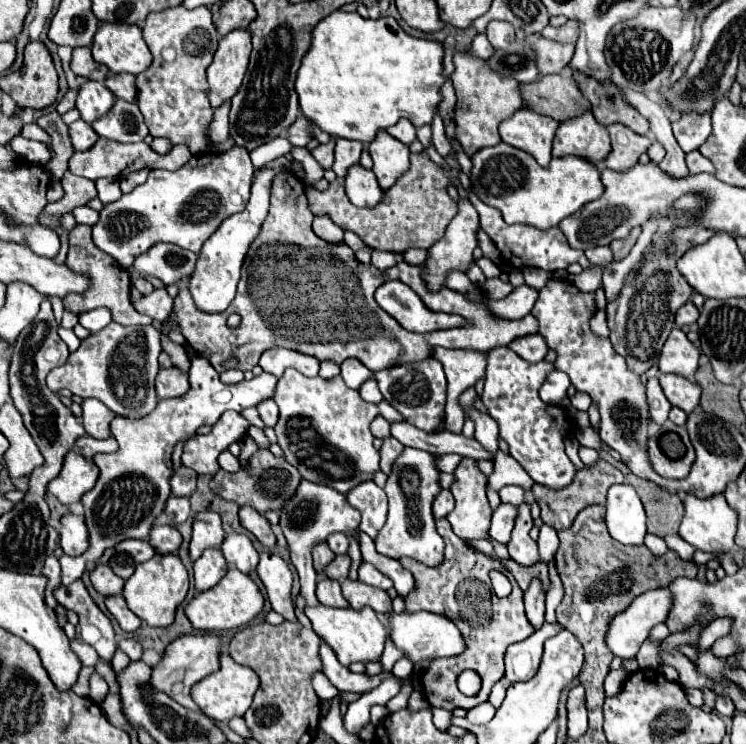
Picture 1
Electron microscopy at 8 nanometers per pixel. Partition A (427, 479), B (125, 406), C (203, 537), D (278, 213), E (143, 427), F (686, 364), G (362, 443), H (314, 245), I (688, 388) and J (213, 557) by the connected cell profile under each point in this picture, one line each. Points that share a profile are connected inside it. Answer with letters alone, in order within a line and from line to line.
A
B
C
D H
E
F
G
I
J

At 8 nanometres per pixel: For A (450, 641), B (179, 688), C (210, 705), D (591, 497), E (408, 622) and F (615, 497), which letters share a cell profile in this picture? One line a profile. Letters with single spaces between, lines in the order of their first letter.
A E
B
C
D
F

